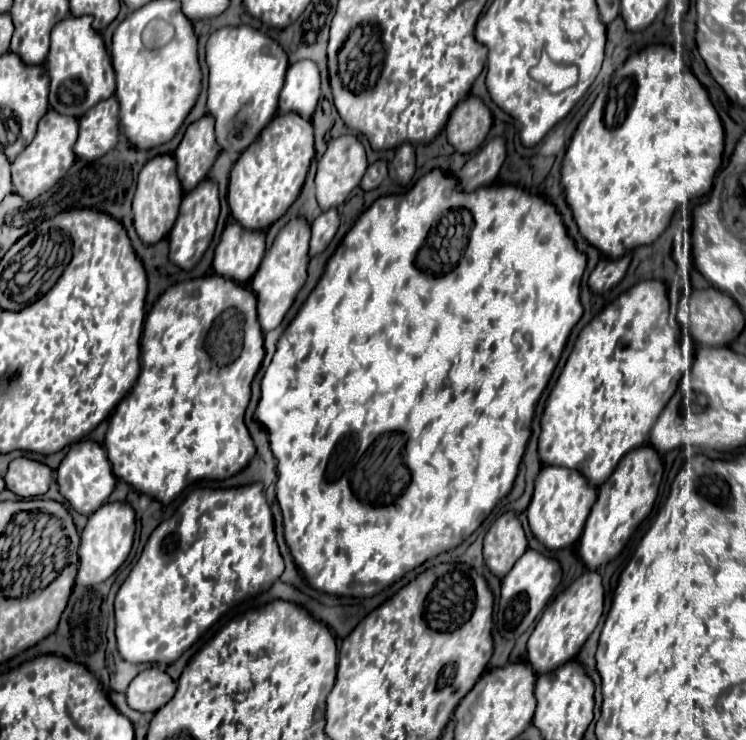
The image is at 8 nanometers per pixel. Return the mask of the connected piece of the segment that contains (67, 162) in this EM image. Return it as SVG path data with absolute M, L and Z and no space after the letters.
M48 110L48 114L38 124L38 134L34 136L34 140L12 162L14 192L20 194L24 200L34 200L40 194L48 192L74 164L76 156L72 152L72 146L76 138L78 138L78 120L72 116L62 116L54 110Z

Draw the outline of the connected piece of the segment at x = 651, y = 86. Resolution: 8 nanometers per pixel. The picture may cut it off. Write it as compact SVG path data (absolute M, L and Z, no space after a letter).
M654 46L654 48L642 50L636 56L630 56L626 60L626 64L616 70L612 82L602 88L602 92L594 100L592 108L586 112L586 116L578 124L578 128L576 128L576 132L574 132L570 144L568 144L564 162L562 162L562 186L564 186L566 202L572 208L572 214L574 214L574 220L578 224L580 234L592 246L596 246L608 260L618 260L618 258L626 256L628 252L632 252L638 246L648 246L648 244L656 242L660 238L660 234L670 226L678 206L682 206L684 202L690 202L690 200L700 198L700 196L710 192L712 182L714 182L714 174L716 174L716 170L720 168L720 162L722 162L722 152L724 152L724 128L722 128L722 122L720 122L720 118L718 118L718 114L716 114L706 90L696 80L696 76L692 74L690 66L686 64L684 54L674 54L674 50L668 48L668 46Z

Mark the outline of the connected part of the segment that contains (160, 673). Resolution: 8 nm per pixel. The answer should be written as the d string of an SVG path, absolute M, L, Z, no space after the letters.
M148 668L140 672L126 690L128 706L136 712L156 712L172 700L176 684L162 668Z

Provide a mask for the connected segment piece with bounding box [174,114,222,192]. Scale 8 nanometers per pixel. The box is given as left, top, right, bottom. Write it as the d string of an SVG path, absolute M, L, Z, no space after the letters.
M208 114L202 120L188 126L178 150L178 178L182 182L184 192L194 190L210 172L222 148L214 136L214 118Z

